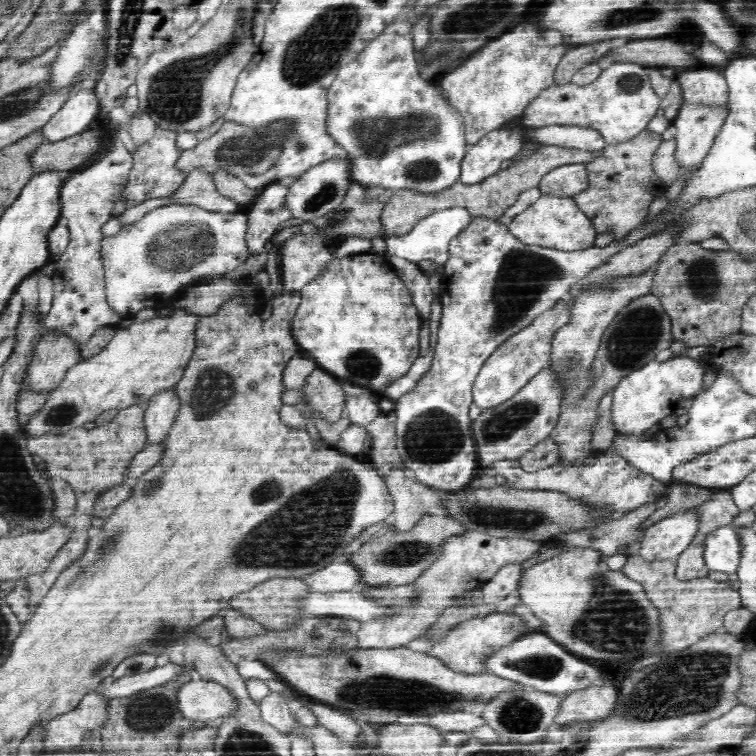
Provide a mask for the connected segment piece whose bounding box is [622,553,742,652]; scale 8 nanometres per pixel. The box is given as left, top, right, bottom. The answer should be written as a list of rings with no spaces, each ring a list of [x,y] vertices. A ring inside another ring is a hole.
[[[632,553],[622,567],[622,573],[627,578],[639,582],[652,605],[660,609],[660,624],[664,634],[658,644],[672,652],[684,650],[700,638],[722,631],[726,613],[742,605],[739,589],[734,589],[728,581],[715,582],[707,577],[679,580],[676,572],[677,561],[673,559],[647,561],[639,554]]]

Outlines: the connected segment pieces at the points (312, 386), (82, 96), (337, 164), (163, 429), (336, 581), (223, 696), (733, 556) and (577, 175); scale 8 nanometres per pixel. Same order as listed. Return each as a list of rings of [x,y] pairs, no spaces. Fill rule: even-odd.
[[[318,368],[308,375],[299,390],[307,403],[298,403],[295,407],[300,409],[306,421],[316,418],[316,412],[328,421],[337,421],[343,416],[346,392],[334,376]]]
[[[80,90],[66,99],[62,108],[40,129],[44,140],[59,140],[87,131],[98,116],[99,100],[93,90]]]
[[[348,158],[332,159],[326,163],[317,164],[309,168],[298,180],[289,183],[288,196],[284,200],[284,206],[292,213],[294,218],[313,221],[335,210],[344,202],[344,196],[353,183],[350,176],[350,161]]]
[[[174,385],[170,390],[162,390],[152,396],[150,404],[145,407],[145,428],[147,444],[161,445],[172,429],[180,406],[180,399]]]
[[[334,560],[334,564],[330,564],[324,570],[318,570],[316,574],[310,574],[306,578],[308,586],[314,592],[354,592],[364,590],[366,584],[360,584],[360,572],[356,572],[356,568],[348,562],[338,562]]]
[[[197,677],[181,684],[176,692],[177,706],[190,721],[210,721],[228,718],[238,708],[236,698],[217,682]]]
[[[720,526],[706,534],[704,560],[710,571],[735,574],[742,558],[740,533],[734,526]]]
[[[564,164],[553,168],[539,182],[542,195],[575,197],[588,188],[588,171],[585,164]]]

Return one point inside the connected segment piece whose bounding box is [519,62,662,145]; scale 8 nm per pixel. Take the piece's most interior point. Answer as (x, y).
(619, 104)

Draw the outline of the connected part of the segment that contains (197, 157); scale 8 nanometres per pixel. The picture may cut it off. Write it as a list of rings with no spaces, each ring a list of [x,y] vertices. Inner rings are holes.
[[[276,121],[264,126],[246,126],[235,122],[226,122],[222,128],[212,136],[204,139],[195,147],[182,151],[178,160],[179,172],[192,170],[205,170],[212,176],[216,168],[227,169],[232,176],[240,178],[241,176],[260,176],[266,174],[272,164],[278,162],[282,154],[282,146],[286,138],[290,136],[292,127],[288,121]]]

